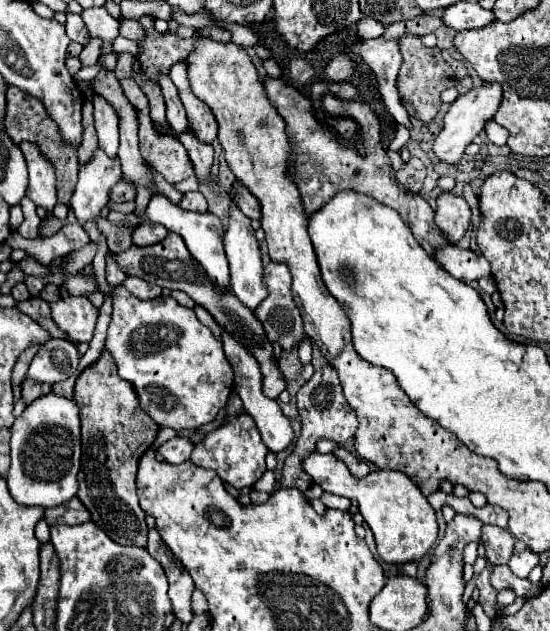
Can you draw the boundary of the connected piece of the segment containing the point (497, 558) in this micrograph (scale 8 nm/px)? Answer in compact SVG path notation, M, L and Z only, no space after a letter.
M485 525L481 541L487 551L487 559L491 565L503 565L509 561L513 555L513 535L507 529L495 527L495 525Z

